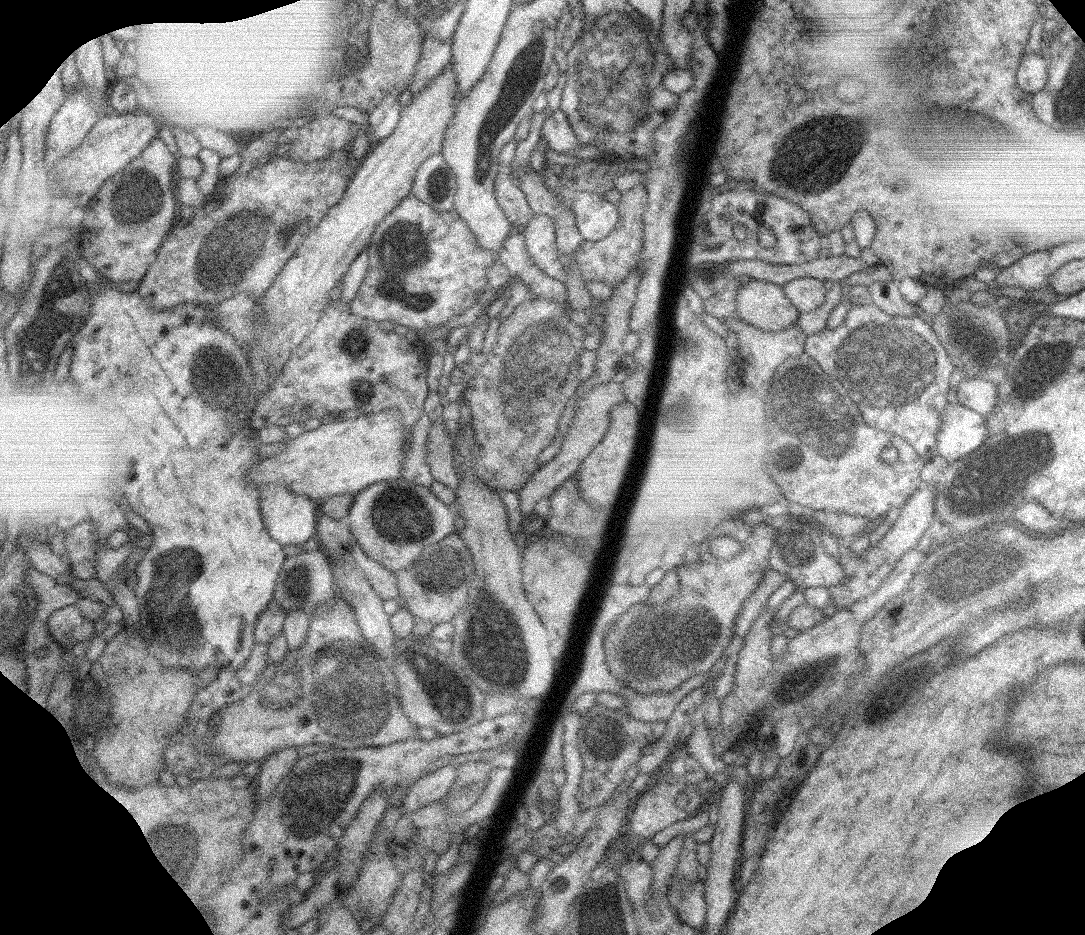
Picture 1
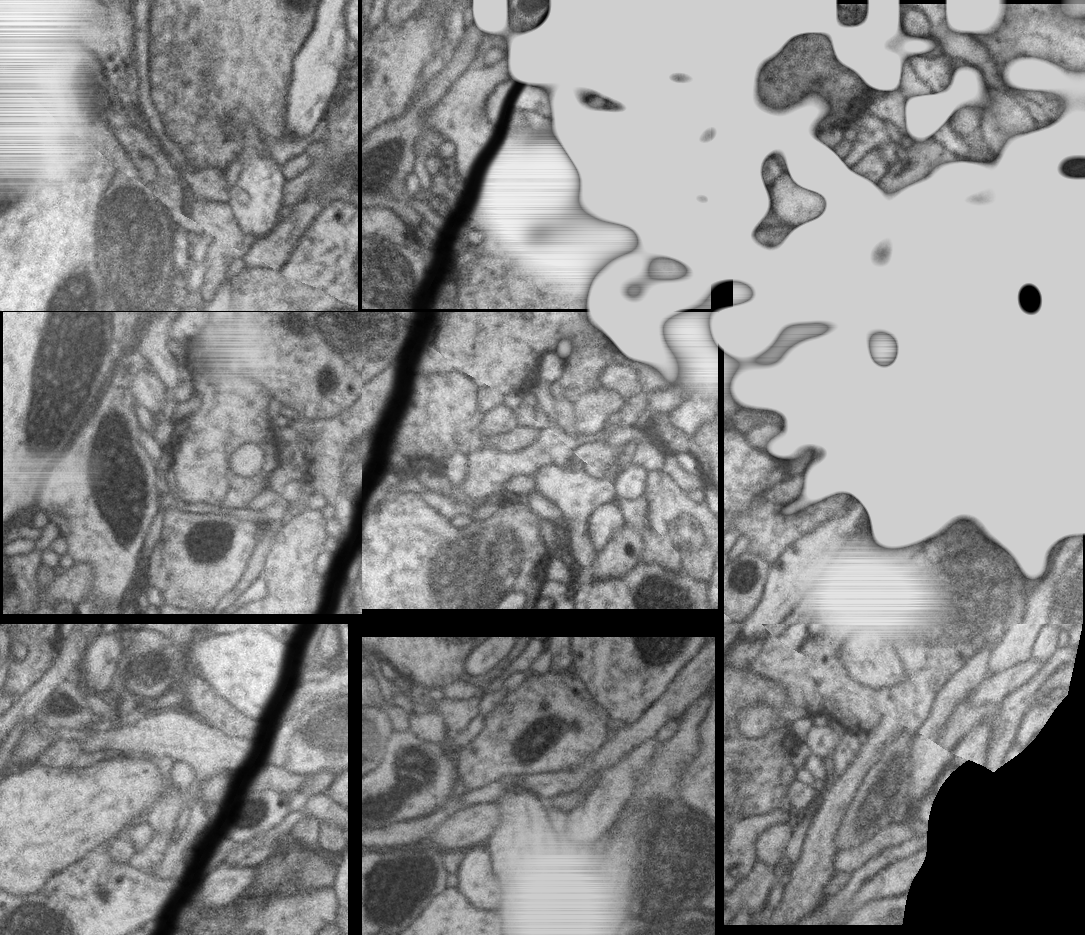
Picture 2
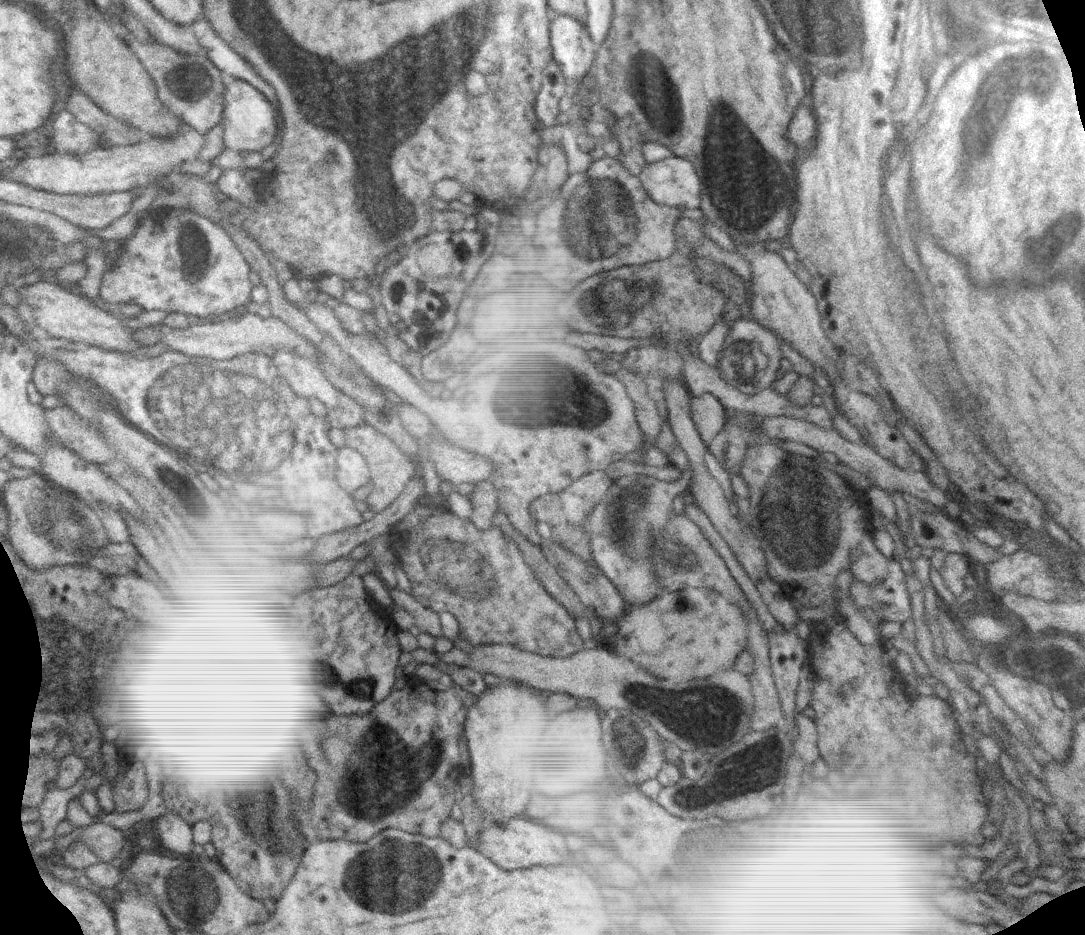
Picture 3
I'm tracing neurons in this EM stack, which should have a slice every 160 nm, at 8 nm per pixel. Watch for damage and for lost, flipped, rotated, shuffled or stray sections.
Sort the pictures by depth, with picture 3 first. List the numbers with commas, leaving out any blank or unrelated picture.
3, 1, 2

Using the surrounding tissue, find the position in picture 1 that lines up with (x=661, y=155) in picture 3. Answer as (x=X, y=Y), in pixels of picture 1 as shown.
(x=971, y=406)

